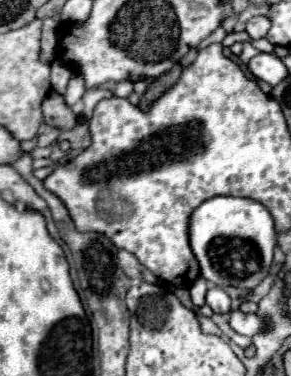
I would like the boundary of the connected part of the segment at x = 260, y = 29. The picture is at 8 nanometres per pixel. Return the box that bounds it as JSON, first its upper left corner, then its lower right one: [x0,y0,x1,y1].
[246,17,270,39]

